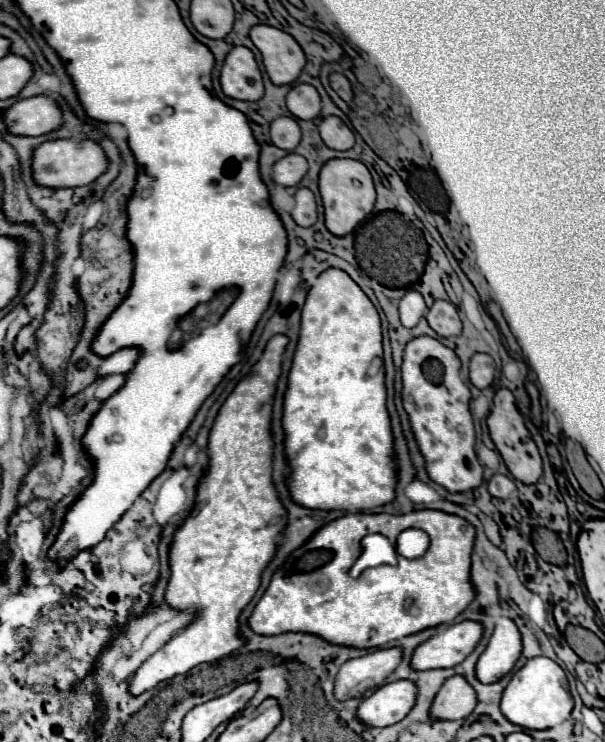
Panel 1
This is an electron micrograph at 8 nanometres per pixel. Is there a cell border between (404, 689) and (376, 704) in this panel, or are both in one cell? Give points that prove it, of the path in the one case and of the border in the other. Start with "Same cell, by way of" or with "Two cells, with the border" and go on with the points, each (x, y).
Same cell, by way of (391, 698)

